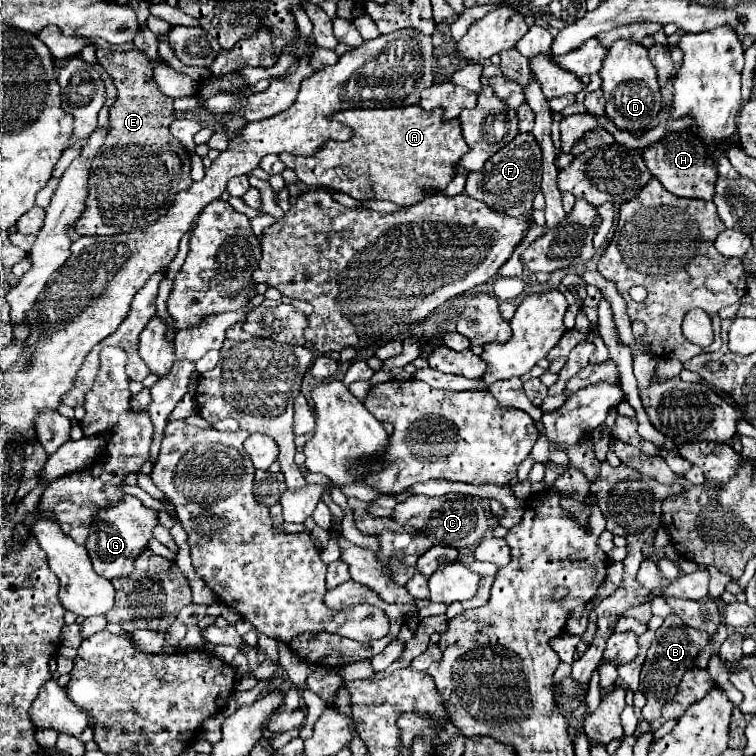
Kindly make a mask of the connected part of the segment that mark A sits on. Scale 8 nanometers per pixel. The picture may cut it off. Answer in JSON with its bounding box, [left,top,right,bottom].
[280,106,468,206]

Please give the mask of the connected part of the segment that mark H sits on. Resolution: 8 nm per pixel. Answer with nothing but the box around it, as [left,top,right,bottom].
[642,132,716,200]

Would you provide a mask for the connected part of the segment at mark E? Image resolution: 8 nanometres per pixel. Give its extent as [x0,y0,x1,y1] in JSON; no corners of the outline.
[74,48,194,236]

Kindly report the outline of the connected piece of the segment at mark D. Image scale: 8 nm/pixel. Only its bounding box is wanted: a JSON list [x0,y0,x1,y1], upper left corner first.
[600,40,662,132]

